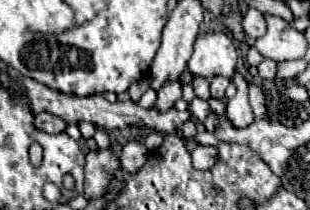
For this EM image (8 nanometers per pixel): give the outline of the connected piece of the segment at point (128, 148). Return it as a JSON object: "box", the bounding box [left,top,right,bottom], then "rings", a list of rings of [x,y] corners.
{"box":[121,141,147,173],"rings":[[[129,141],[127,145],[123,145],[123,151],[121,151],[121,167],[127,171],[127,173],[135,173],[147,159],[147,147],[143,143],[137,143],[137,141]]]}

